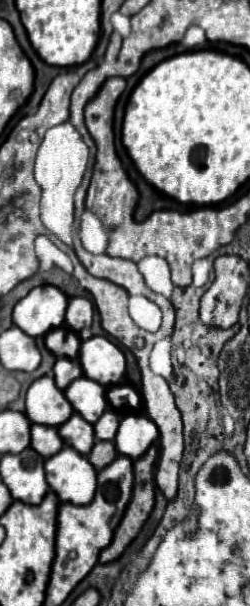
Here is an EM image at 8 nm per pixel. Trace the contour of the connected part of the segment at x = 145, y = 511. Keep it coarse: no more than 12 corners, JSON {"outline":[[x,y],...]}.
{"outline":[[153,445],[133,461],[131,503],[99,563],[115,561],[135,539],[155,505]]}

